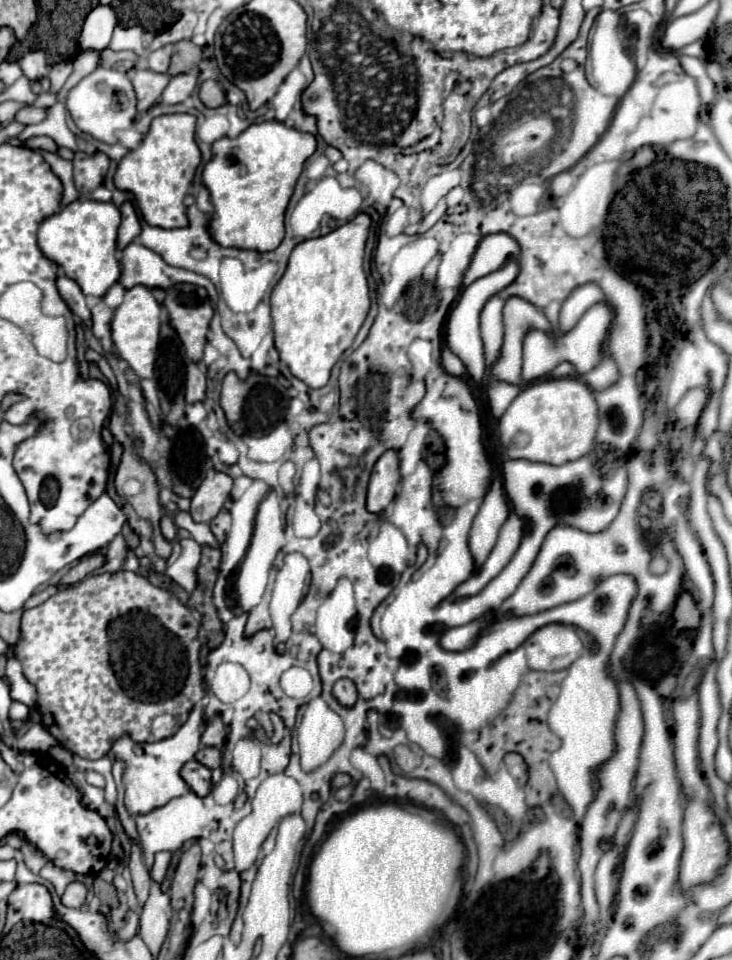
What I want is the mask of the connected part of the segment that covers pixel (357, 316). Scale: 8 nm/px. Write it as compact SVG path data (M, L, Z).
M359 213L323 237L301 241L293 249L287 269L271 293L275 349L289 371L311 389L329 383L333 365L351 347L367 317L369 289L363 271L363 253L369 225L369 215Z

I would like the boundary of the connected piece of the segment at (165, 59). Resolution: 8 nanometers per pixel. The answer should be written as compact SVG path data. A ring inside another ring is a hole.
M157 49L153 51L149 57L147 57L147 65L151 71L155 73L167 73L167 67L169 67L169 51L167 49Z

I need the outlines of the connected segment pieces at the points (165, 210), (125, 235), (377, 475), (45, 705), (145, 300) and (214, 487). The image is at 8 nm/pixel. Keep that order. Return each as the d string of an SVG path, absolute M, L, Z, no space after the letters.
M159 115L151 121L149 133L141 145L125 155L115 171L115 187L135 195L137 207L149 225L173 229L185 227L187 215L183 199L193 181L195 169L201 163L201 153L195 143L195 117L193 115Z
M125 203L121 207L121 217L123 217L123 221L119 225L119 235L117 235L117 249L119 251L123 251L129 243L133 243L141 233L139 219L137 219L137 213L131 203Z
M385 451L373 467L367 489L367 511L381 513L393 501L399 485L399 459L397 451Z
M131 571L99 573L99 575L87 575L77 587L61 589L53 597L49 597L45 603L41 603L33 609L27 609L21 619L21 637L15 645L15 657L21 661L25 677L37 687L37 693L39 693L37 709L41 713L41 725L73 755L79 755L83 759L101 759L111 751L113 743L117 739L121 739L123 735L129 735L133 741L139 741L139 743L155 741L155 737L151 733L151 723L157 715L171 713L175 717L177 725L181 725L185 721L185 717L189 715L189 711L193 709L193 705L205 695L203 679L201 679L201 663L197 659L199 657L197 631L199 631L199 623L193 619L191 609L187 605L183 605L173 593L151 585L145 577L131 573Z
M143 285L127 289L125 301L115 309L111 319L111 341L119 357L125 359L141 379L153 377L159 345L159 327L161 327L161 305L155 301L151 291Z
M223 472L211 473L199 485L191 499L191 517L197 523L209 523L227 501L233 487L233 479Z

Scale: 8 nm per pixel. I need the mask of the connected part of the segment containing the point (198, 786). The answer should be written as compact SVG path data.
M195 759L185 763L185 767L181 769L181 777L189 785L189 789L199 797L205 797L211 791L211 771Z

